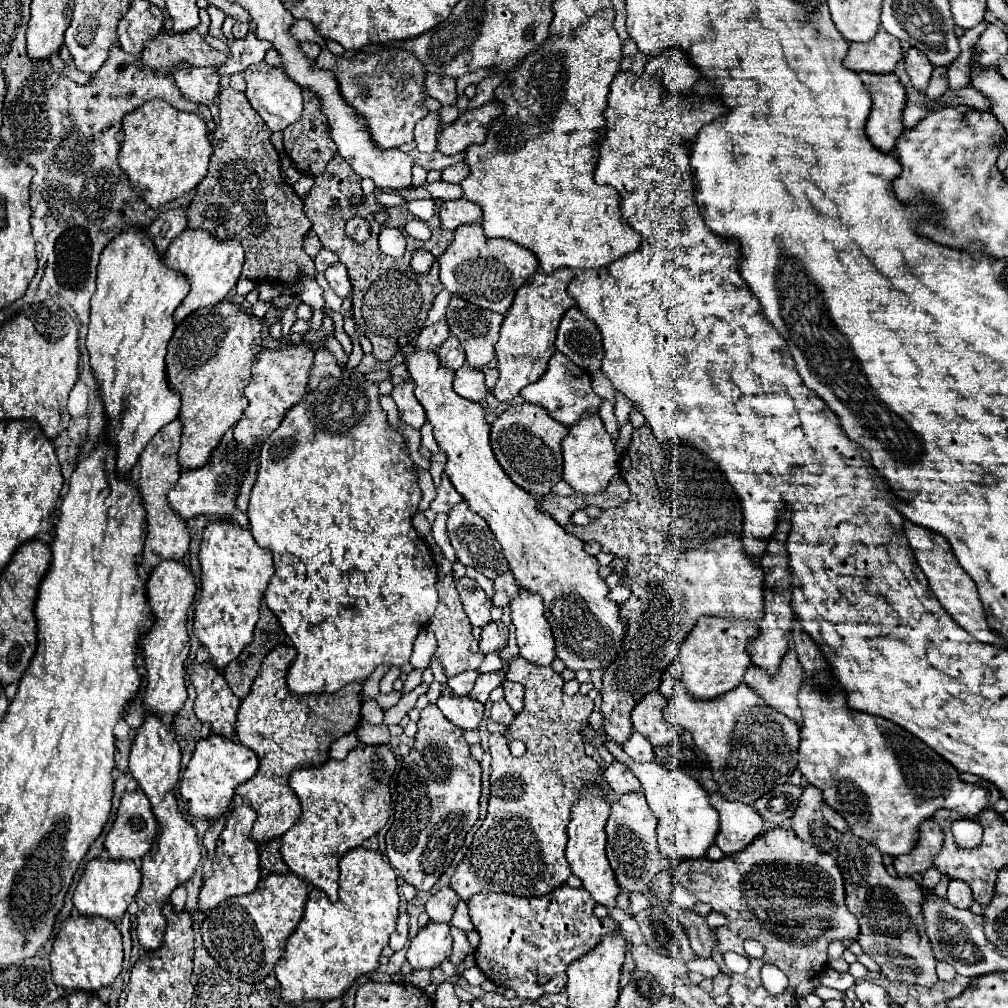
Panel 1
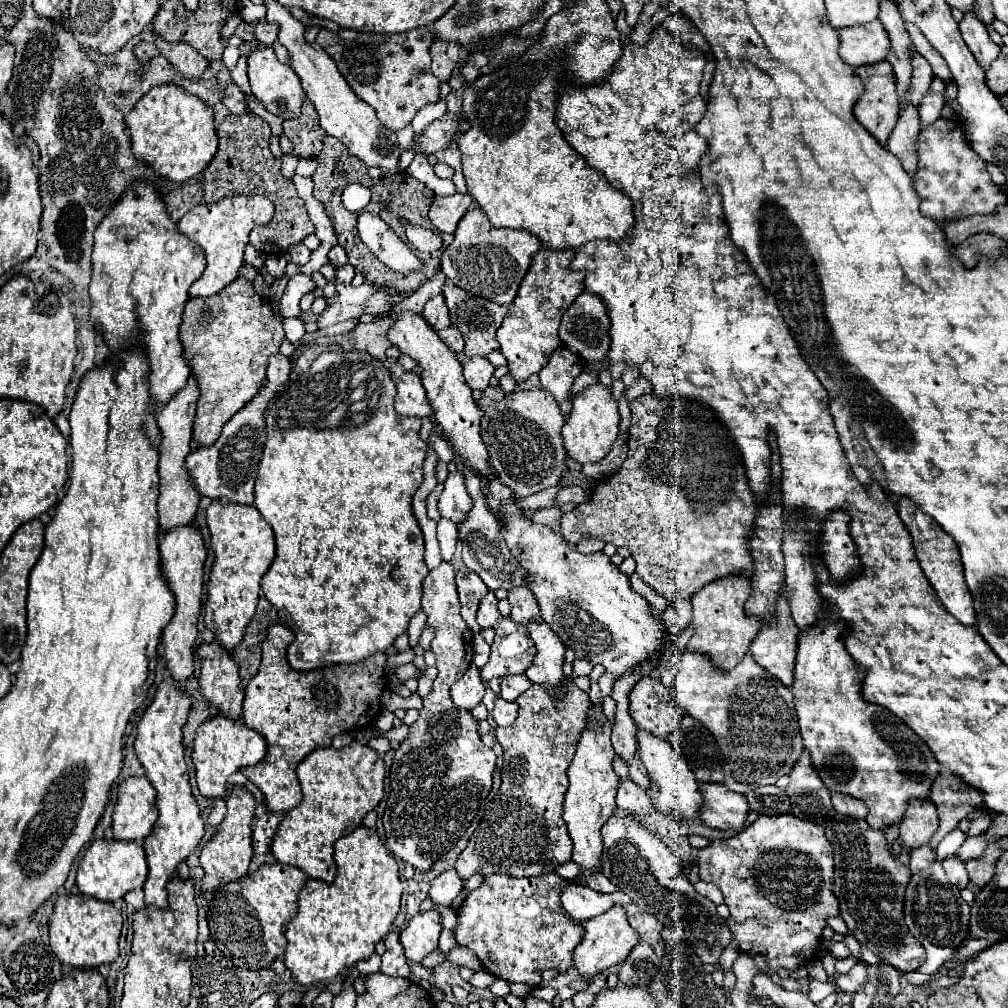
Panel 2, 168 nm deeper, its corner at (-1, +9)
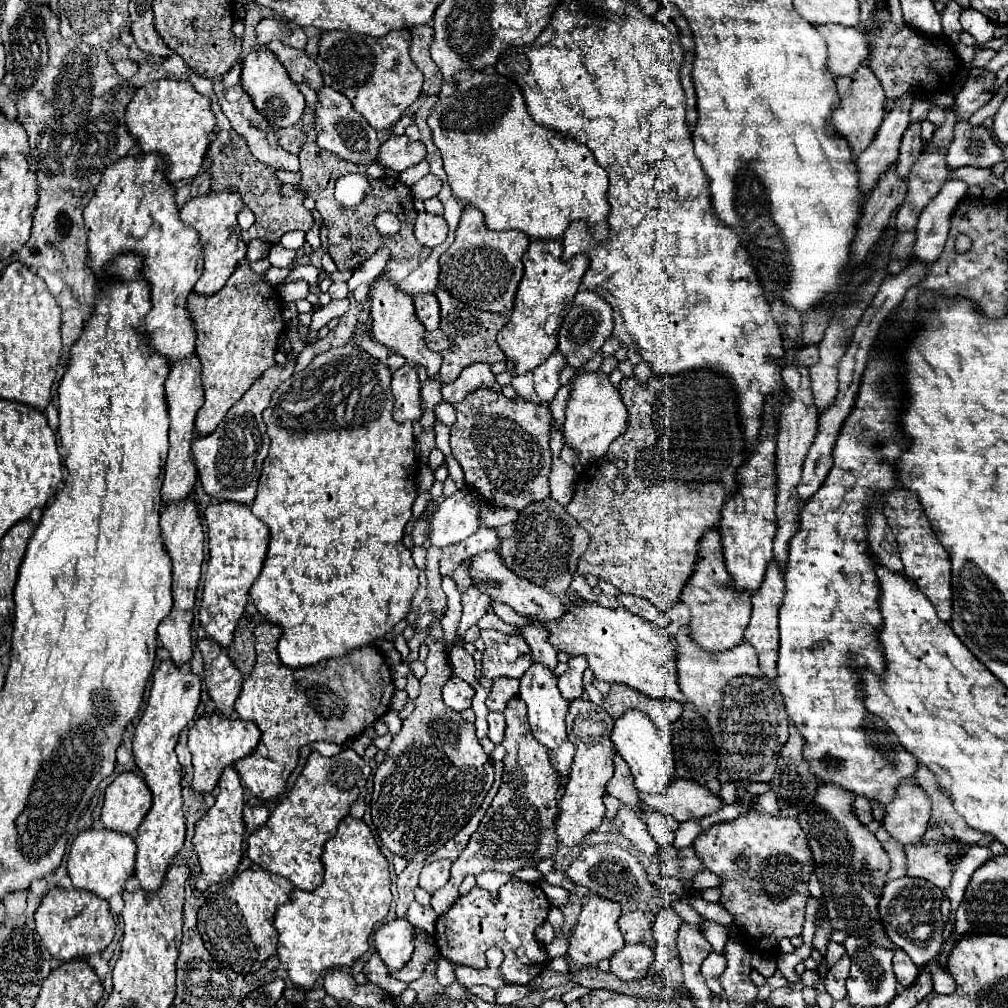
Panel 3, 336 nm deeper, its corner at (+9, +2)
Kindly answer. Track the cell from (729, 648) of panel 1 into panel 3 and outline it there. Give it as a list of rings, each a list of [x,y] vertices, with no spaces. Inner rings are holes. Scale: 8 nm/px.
[[[712,530],[702,538],[698,554],[700,554],[698,566],[680,596],[680,600],[692,612],[692,620],[688,624],[690,638],[706,652],[726,652],[742,642],[742,634],[750,622],[750,612],[752,612],[750,598],[748,594],[734,594],[730,574],[722,558],[720,534],[716,530]]]

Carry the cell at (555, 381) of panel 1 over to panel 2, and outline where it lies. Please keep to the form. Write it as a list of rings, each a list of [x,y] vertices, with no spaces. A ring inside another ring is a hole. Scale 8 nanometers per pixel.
[[[558,347],[550,355],[548,363],[538,373],[542,387],[554,395],[554,399],[558,401],[564,415],[568,415],[572,409],[568,391],[570,391],[574,379],[582,373],[582,367],[584,367],[584,361],[578,355],[574,355],[566,347]]]

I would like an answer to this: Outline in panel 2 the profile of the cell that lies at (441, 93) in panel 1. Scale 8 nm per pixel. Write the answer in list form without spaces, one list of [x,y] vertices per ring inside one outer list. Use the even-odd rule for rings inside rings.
[[[434,39],[430,45],[430,57],[432,57],[432,73],[446,83],[454,71],[454,63],[468,57],[468,49],[464,49],[460,43]]]

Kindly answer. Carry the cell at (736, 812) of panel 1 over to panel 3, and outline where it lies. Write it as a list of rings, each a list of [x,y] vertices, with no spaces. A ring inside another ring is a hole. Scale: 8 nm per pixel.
[[[676,778],[662,794],[640,794],[642,800],[658,812],[676,818],[678,822],[700,820],[722,810],[722,798],[712,794],[698,782]]]

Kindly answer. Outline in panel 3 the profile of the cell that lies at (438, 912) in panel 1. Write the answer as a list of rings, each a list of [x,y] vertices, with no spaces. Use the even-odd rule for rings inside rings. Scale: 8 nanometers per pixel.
[[[446,858],[428,864],[420,874],[420,888],[424,888],[428,894],[434,894],[442,886],[446,886],[446,882],[450,880],[450,864],[452,862]]]

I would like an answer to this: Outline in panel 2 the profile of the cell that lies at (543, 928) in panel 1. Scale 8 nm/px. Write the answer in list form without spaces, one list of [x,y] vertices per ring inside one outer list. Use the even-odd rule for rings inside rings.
[[[504,873],[488,875],[484,885],[474,889],[456,913],[456,943],[472,949],[482,967],[504,981],[538,987],[542,971],[558,969],[566,973],[572,967],[572,951],[582,939],[582,925],[560,903],[564,885],[568,881],[556,873],[520,879]]]

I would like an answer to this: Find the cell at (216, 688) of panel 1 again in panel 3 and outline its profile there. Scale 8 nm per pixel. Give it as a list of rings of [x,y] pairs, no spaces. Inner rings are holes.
[[[204,638],[198,642],[198,648],[204,658],[204,674],[206,674],[204,682],[206,682],[208,694],[214,700],[218,712],[230,718],[244,678],[234,668],[224,648],[220,648],[214,640]]]

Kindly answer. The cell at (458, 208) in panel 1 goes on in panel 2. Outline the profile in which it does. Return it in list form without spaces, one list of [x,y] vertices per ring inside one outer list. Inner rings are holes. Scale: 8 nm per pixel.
[[[454,193],[450,197],[436,197],[430,205],[428,219],[436,227],[438,233],[454,233],[458,221],[464,217],[464,213],[472,207],[470,195]]]

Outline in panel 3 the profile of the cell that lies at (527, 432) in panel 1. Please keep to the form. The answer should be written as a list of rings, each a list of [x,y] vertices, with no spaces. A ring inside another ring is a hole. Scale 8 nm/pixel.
[[[480,388],[468,394],[454,408],[456,424],[450,428],[450,448],[452,456],[464,470],[466,484],[474,486],[498,508],[522,510],[530,502],[550,496],[552,414],[546,404],[506,398],[502,392],[492,388]]]

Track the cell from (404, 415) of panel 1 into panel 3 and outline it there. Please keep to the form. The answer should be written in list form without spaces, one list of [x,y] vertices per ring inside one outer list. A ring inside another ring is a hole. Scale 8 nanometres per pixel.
[[[404,364],[396,372],[392,372],[392,394],[396,422],[420,420],[420,380],[410,364]]]

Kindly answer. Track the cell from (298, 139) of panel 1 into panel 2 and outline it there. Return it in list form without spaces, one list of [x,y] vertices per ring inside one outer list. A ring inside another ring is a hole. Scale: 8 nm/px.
[[[306,99],[302,105],[302,113],[296,119],[284,121],[284,135],[294,143],[294,153],[300,157],[316,157],[322,149],[324,131],[318,127],[318,115],[312,103]]]

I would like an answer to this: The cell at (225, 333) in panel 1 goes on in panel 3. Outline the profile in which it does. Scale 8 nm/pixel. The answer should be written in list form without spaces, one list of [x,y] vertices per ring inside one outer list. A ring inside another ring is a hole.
[[[242,264],[234,270],[226,286],[212,294],[190,294],[186,302],[188,314],[192,316],[196,330],[196,356],[202,364],[202,386],[204,406],[196,414],[196,434],[208,436],[226,416],[228,408],[234,406],[250,384],[274,362],[278,340],[286,330],[282,322],[282,300],[278,302],[278,290],[262,282],[258,274]]]

